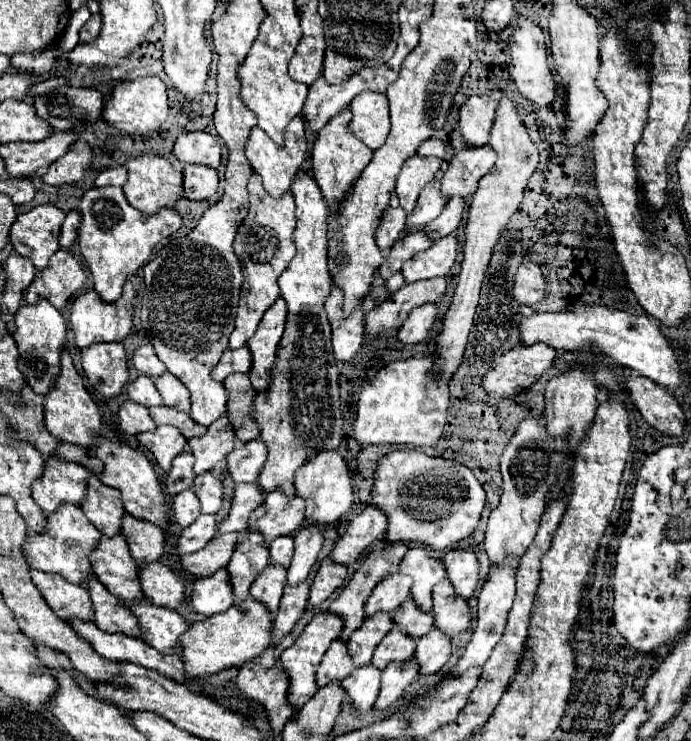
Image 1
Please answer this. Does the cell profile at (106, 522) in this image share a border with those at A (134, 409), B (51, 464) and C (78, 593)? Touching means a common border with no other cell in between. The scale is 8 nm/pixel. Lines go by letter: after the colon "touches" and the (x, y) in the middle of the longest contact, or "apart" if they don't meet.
A: apart
B: touches (84, 493)
C: apart

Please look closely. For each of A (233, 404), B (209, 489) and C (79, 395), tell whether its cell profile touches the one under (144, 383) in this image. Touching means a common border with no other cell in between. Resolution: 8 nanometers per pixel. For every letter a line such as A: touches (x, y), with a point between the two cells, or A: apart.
A: apart
B: apart
C: apart

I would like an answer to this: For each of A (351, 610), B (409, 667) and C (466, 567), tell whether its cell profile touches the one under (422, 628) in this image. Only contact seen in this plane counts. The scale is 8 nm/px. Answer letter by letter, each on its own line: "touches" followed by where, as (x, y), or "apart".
A: apart
B: apart
C: apart

